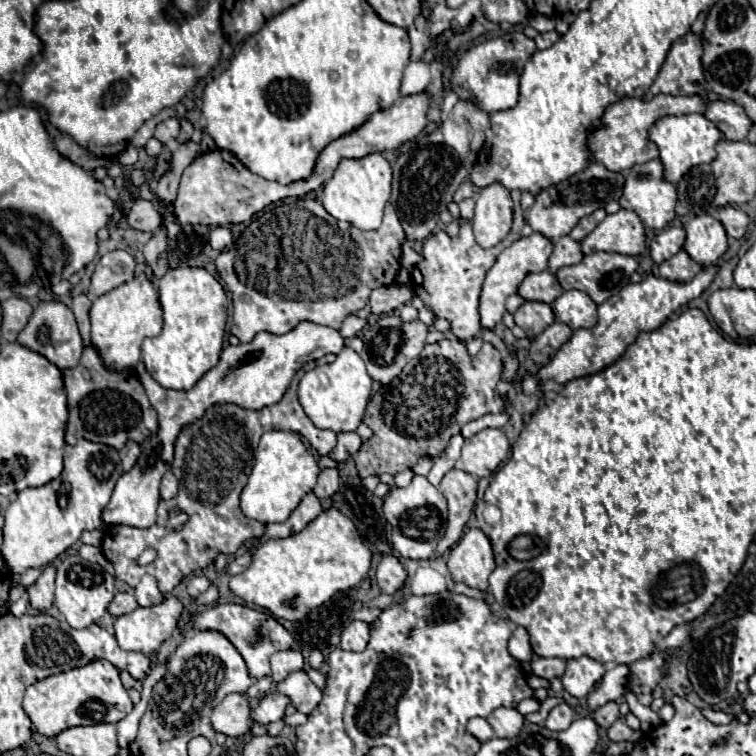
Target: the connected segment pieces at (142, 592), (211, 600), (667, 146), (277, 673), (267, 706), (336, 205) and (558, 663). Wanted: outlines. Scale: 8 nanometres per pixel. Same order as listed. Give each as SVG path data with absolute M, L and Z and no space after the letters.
M145 576L141 578L139 586L135 588L135 598L139 602L139 606L155 606L163 602L163 594L159 592L157 580L153 576Z
M211 584L205 592L196 598L196 603L204 606L212 605L217 602L217 598L219 598L219 590L217 590L217 586L213 586L213 584Z
M683 114L683 116L665 116L657 120L649 130L649 138L659 148L659 158L665 166L665 178L677 184L689 168L715 160L717 156L715 144L723 140L723 134L717 128L717 124L707 120L703 114Z
M285 650L271 656L271 678L275 684L279 684L289 672L301 668L303 668L303 656L295 650Z
M269 692L253 710L253 718L259 724L271 724L285 716L285 708L291 704L289 696L279 692Z
M369 154L361 160L345 160L323 186L323 206L333 218L345 220L359 230L377 230L391 194L392 174L389 162L381 154Z
M535 656L531 662L531 670L535 676L545 678L545 680L553 680L553 678L561 678L565 674L565 660L561 658L539 658Z

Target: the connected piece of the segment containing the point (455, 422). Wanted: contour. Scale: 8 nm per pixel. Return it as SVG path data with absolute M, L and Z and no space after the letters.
M453 336L427 344L423 352L403 368L399 376L399 398L389 394L389 386L379 388L371 396L363 422L373 430L373 438L365 440L357 452L355 464L359 476L381 476L385 472L395 476L413 468L421 456L437 458L465 422L487 412L497 414L505 408L505 400L495 390L501 376L503 356L489 342L483 342L475 358L467 352L465 342Z

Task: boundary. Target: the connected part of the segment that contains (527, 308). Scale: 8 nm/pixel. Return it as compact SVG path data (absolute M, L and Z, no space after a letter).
M525 302L515 312L515 324L527 332L527 336L541 334L549 324L553 324L553 310L545 302Z

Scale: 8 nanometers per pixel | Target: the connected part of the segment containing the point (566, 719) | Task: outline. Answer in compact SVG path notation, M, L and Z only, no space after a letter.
M563 702L563 704L555 706L555 708L549 712L545 726L547 726L549 730L553 730L553 732L559 732L559 730L567 730L567 728L571 726L571 722L573 722L573 712L571 712L571 708Z

